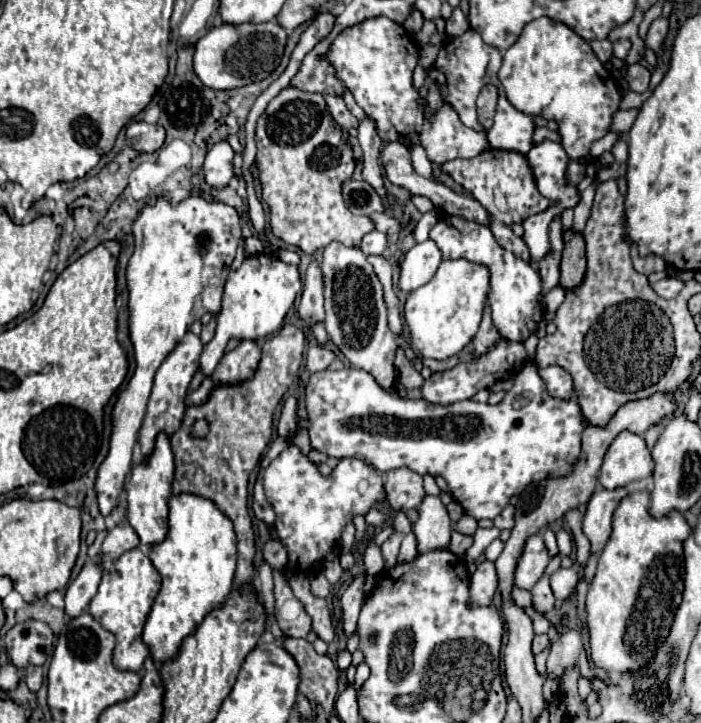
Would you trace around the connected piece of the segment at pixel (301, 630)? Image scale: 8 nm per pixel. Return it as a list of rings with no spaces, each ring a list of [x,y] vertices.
[[[274,569],[274,617],[286,637],[306,637],[312,629],[312,619],[304,605],[294,597],[286,575]]]

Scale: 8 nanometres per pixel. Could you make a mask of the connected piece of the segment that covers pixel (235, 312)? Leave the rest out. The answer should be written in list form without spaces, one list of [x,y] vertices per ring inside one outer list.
[[[256,255],[256,257],[246,257],[240,269],[230,271],[224,287],[224,299],[222,299],[222,311],[218,315],[218,325],[216,325],[216,335],[212,337],[210,343],[204,345],[202,357],[200,357],[200,371],[210,377],[218,365],[218,361],[224,355],[226,343],[236,337],[236,339],[264,339],[272,333],[276,333],[282,327],[282,321],[292,307],[296,295],[302,289],[300,273],[296,265],[282,263],[280,259],[272,259],[268,255]]]

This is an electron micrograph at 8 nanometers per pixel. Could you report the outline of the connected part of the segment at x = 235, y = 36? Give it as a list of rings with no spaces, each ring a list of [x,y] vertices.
[[[274,21],[244,23],[244,25],[220,25],[210,29],[198,43],[194,53],[194,73],[198,79],[216,91],[238,89],[254,81],[266,79],[280,63],[286,45],[286,31]]]

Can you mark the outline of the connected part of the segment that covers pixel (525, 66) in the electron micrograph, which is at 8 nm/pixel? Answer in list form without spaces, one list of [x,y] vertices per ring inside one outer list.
[[[550,17],[534,19],[524,27],[520,39],[508,51],[504,51],[504,61],[502,61],[498,77],[506,89],[506,97],[518,111],[534,115],[534,117],[542,115],[548,121],[558,123],[558,127],[560,127],[558,131],[562,135],[562,147],[566,149],[570,159],[578,159],[582,163],[592,161],[590,145],[610,131],[612,115],[620,107],[620,93],[618,93],[616,83],[610,77],[608,69],[596,59],[594,51],[582,37],[578,37],[564,23],[558,23]]]

